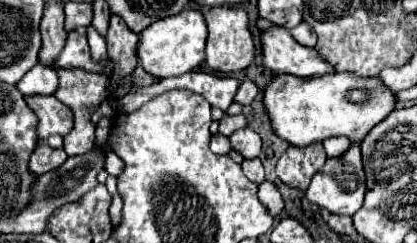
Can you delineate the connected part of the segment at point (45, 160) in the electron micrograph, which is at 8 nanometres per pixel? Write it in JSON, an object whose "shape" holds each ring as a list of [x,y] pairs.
{"shape":[[[39,142],[37,148],[35,148],[35,152],[31,154],[29,170],[33,170],[35,176],[41,176],[45,172],[57,170],[65,160],[67,160],[65,150],[55,150],[47,142]]]}

